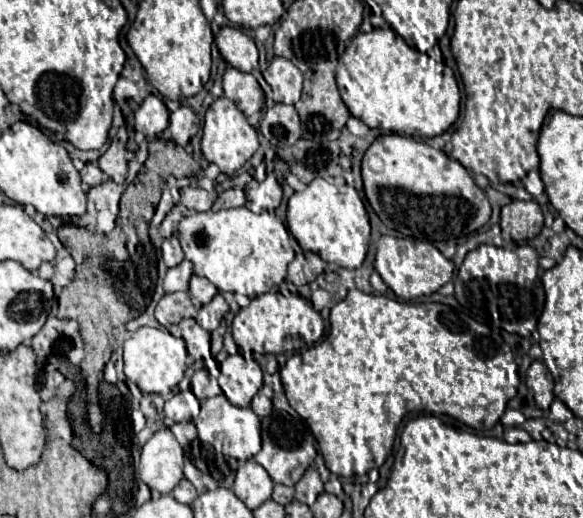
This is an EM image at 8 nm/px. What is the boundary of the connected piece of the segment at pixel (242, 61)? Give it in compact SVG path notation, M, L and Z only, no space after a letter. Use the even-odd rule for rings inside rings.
M223 26L215 38L215 44L227 64L231 64L233 68L241 72L251 72L253 68L257 68L257 46L239 28Z

